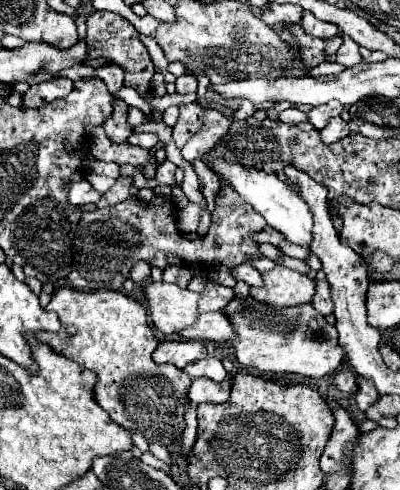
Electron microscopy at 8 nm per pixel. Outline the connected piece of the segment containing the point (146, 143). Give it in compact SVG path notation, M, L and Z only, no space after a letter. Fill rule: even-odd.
M131 134L129 142L135 144L135 146L141 146L141 148L149 150L149 148L153 148L159 142L159 138L157 138L157 134Z

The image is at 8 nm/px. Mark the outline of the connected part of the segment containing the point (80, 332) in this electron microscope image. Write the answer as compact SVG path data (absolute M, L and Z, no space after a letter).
M59 286L51 294L51 302L45 306L45 310L57 312L61 330L59 332L37 332L35 338L43 344L49 344L59 354L75 360L77 364L93 370L97 374L97 382L93 386L95 402L109 412L111 420L121 424L123 428L131 432L141 432L147 442L159 442L163 446L177 444L181 440L181 434L185 430L183 410L187 402L187 390L191 384L191 378L181 372L179 368L173 368L171 364L155 364L151 354L157 348L157 338L153 336L153 330L147 322L147 310L141 302L135 302L133 298L113 292L113 290L97 290L97 292L83 292L71 286Z

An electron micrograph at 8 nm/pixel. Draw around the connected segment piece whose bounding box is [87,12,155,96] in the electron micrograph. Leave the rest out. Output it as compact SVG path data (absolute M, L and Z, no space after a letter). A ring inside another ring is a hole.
M95 12L87 18L87 46L89 46L89 58L107 58L123 66L125 80L123 84L129 88L135 88L139 96L147 96L151 92L151 78L155 74L151 56L147 48L137 38L137 30L131 22L127 22L123 16L113 12Z

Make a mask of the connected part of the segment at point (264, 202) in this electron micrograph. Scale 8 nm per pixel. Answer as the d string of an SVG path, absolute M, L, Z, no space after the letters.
M205 160L207 164L211 164L243 198L245 202L249 202L263 218L265 222L275 228L277 232L281 232L291 244L297 246L311 246L313 242L313 216L309 206L303 202L303 198L295 192L289 190L289 186L285 182L281 182L279 178L275 178L275 174L267 174L261 170L253 170L253 168L243 168L237 164L227 164L225 160Z

